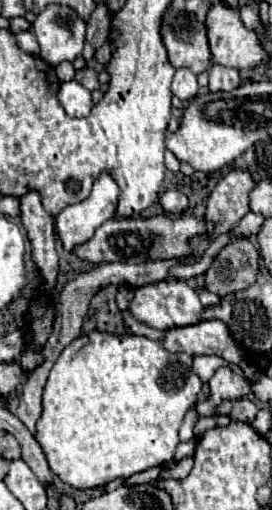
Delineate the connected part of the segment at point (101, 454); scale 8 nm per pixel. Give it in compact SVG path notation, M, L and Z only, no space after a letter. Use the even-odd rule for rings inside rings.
M92 331L90 335L80 335L76 341L72 341L72 345L68 345L58 361L54 363L52 371L50 371L50 377L46 381L46 387L44 387L44 399L42 399L42 415L36 423L36 441L40 443L46 459L48 459L48 465L50 465L50 471L56 473L66 485L74 487L74 489L94 489L94 487L104 487L106 483L122 477L130 477L134 473L140 473L140 471L146 471L150 467L158 467L162 463L166 463L168 459L174 457L174 451L176 451L176 445L178 445L178 427L186 415L186 411L198 401L198 395L200 395L200 389L202 389L202 383L198 379L198 375L192 373L192 369L188 369L184 365L184 361L180 361L176 355L168 353L160 341L152 341L152 339L146 339L146 337L138 337L138 335L112 335L112 333L100 333L100 331ZM76 343L86 343L78 353L76 353Z

